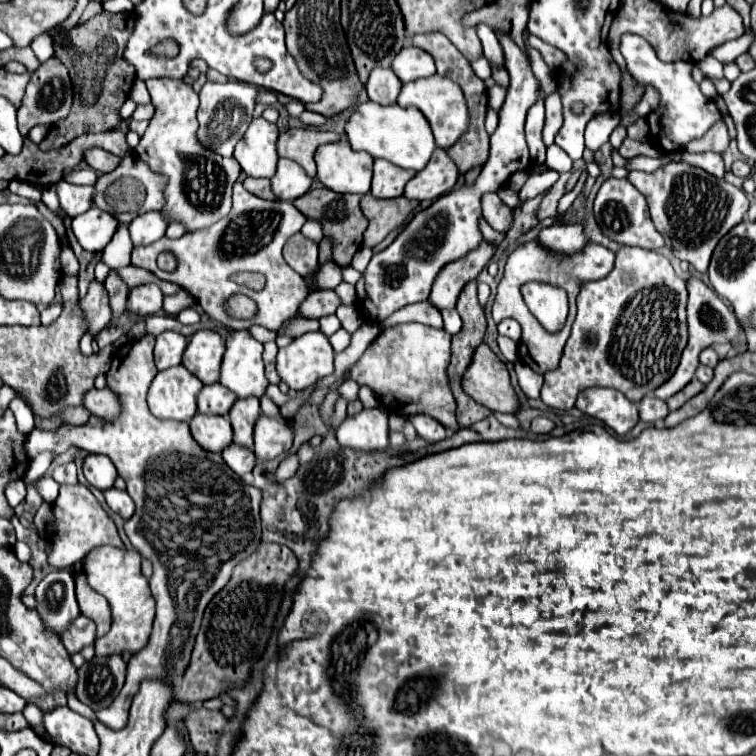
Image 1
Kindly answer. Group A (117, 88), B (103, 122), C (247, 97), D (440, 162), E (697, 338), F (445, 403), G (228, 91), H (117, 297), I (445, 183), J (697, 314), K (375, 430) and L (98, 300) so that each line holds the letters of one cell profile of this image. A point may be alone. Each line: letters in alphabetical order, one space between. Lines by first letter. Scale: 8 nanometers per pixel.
A B
C G
D I
E J
F
H
K
L

